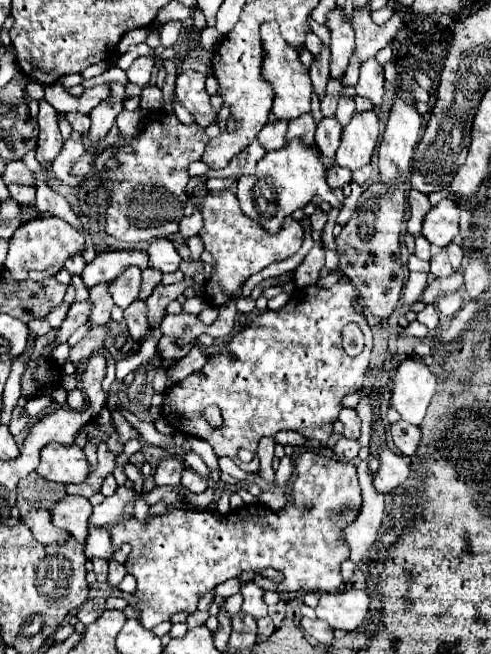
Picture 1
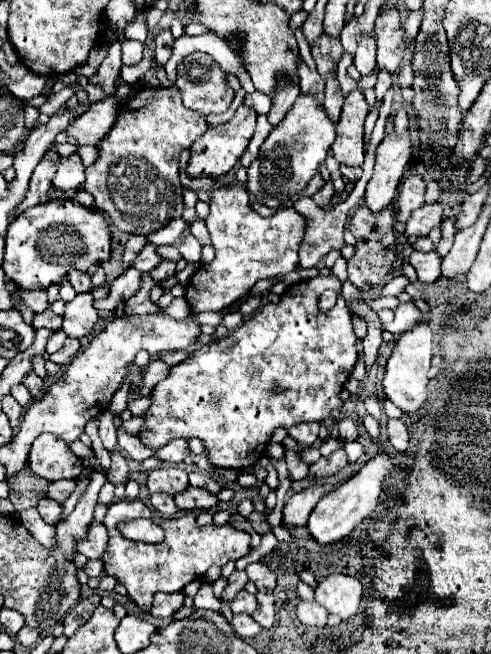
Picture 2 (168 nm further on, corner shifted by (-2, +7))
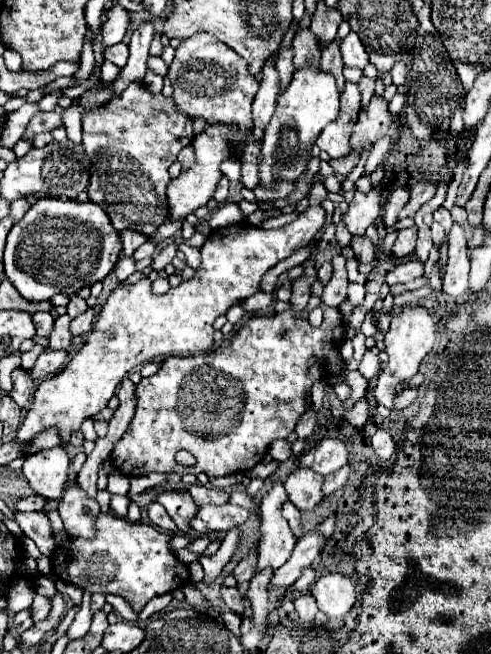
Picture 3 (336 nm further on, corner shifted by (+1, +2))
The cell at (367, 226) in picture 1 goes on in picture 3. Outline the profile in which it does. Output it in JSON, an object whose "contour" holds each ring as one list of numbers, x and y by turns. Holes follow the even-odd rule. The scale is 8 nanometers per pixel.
{"contour":[[352,237,352,249,354,249,354,255,362,261,362,263,370,263,370,261,376,261,376,251,370,243,370,239,366,237]]}

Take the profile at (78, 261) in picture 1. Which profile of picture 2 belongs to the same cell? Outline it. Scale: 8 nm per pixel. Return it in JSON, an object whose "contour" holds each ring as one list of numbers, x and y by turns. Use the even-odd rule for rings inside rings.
{"contour":[[73,268,73,272,69,272,69,278,71,278,71,286,75,288,75,292,89,292,91,290,89,272,77,272,77,268]]}

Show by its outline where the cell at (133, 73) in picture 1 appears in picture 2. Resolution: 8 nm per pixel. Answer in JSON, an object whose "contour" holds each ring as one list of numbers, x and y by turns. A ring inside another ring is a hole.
{"contour":[[123,40,123,64,135,66,143,58,143,44,137,40]]}

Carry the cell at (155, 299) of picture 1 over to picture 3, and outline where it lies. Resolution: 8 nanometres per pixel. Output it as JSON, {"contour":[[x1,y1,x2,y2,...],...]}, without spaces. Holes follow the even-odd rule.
{"contour":[[172,241,172,243,168,243,164,249,160,249,158,251,158,255,154,257,154,261,152,261,152,269,154,271,160,271,160,269,164,269,168,263,172,263,172,259,176,257,176,251,178,251,178,245]]}

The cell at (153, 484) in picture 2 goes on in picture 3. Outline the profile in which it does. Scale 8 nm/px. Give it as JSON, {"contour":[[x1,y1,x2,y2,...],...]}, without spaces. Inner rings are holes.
{"contour":[[164,491,158,495,158,503,162,503,168,515,174,519,178,529,188,535,192,531,190,523,198,513,198,505,192,501,190,493,186,491]]}

